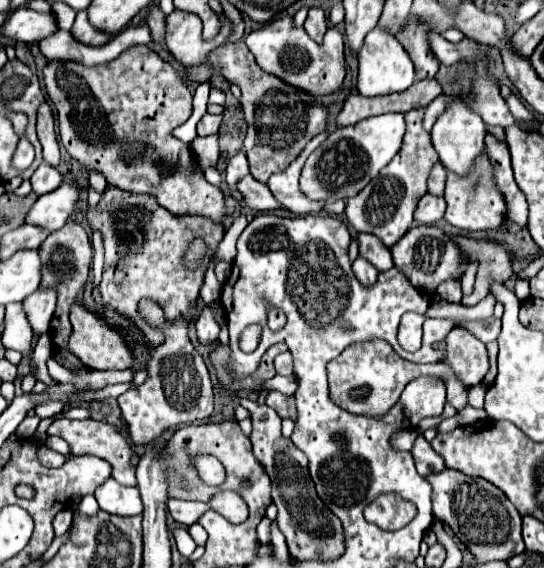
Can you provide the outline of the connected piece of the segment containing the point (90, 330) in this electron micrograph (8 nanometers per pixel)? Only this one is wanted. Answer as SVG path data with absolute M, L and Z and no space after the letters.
M76 304L72 308L70 322L74 328L72 336L70 336L70 352L74 352L84 364L90 364L90 368L94 368L94 370L126 370L126 368L132 368L134 358L128 350L128 346L124 344L120 332L106 326L104 320L98 318L94 312Z

